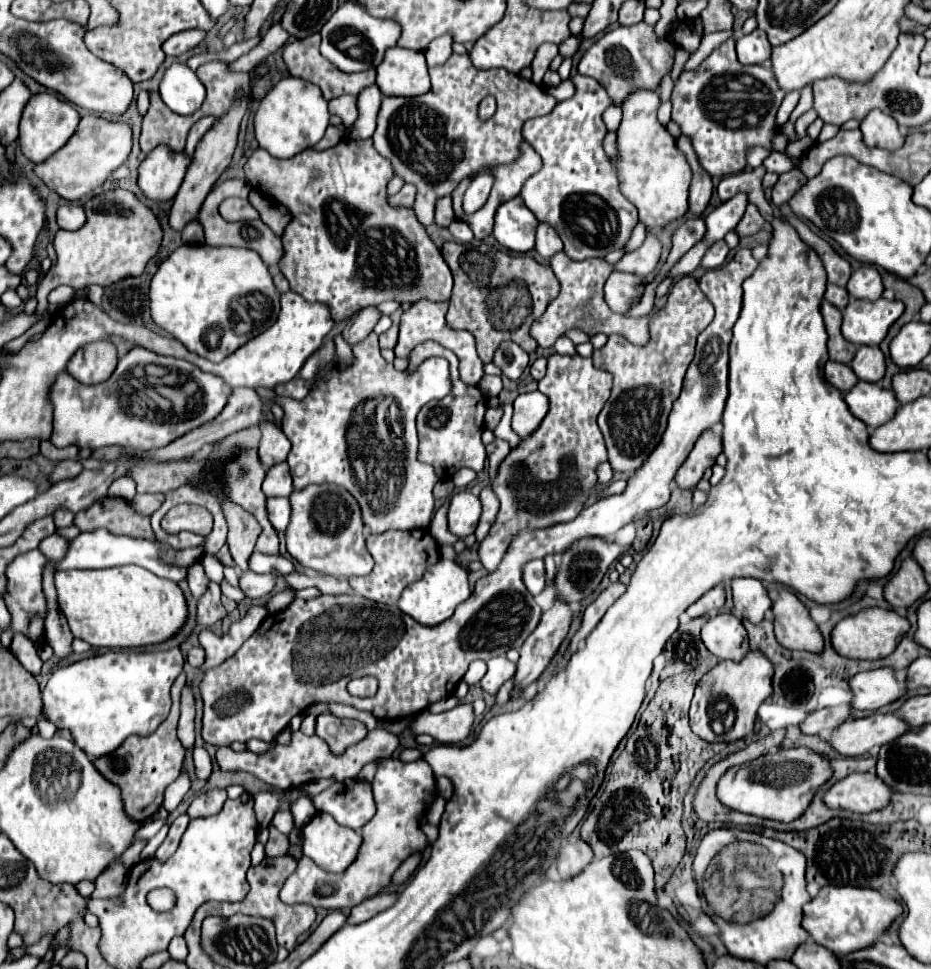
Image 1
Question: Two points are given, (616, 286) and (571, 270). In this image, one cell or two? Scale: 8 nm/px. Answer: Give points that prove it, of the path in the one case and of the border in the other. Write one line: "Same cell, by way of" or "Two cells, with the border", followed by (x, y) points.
Two cells, with the border (614, 271), (613, 274), (610, 274), (608, 276), (607, 282), (604, 284), (604, 298), (606, 304), (609, 305), (609, 307), (615, 313), (626, 314)

